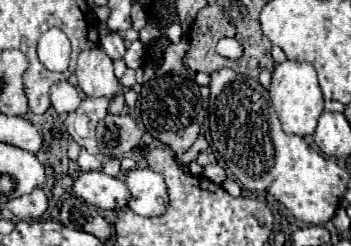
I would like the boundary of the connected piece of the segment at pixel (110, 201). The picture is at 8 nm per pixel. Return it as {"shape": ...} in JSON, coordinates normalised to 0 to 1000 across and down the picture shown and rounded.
{"shape":[[[279,691],[228,699],[211,732],[211,789],[291,854],[348,854],[365,837],[365,805],[376,805],[376,789],[365,789],[365,756],[353,756],[353,732],[319,724]]]}

